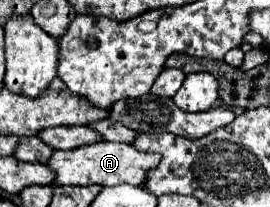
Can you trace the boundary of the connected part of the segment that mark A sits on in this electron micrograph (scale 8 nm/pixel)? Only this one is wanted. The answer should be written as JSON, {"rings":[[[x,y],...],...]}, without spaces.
{"rings":[[[98,142],[90,146],[80,146],[78,150],[56,150],[48,162],[48,166],[56,172],[54,186],[70,184],[70,186],[90,186],[90,184],[100,184],[100,186],[116,186],[116,184],[132,184],[142,188],[148,170],[156,168],[160,164],[160,154],[150,154],[150,152],[140,152],[130,144],[120,144],[120,142]]]}

